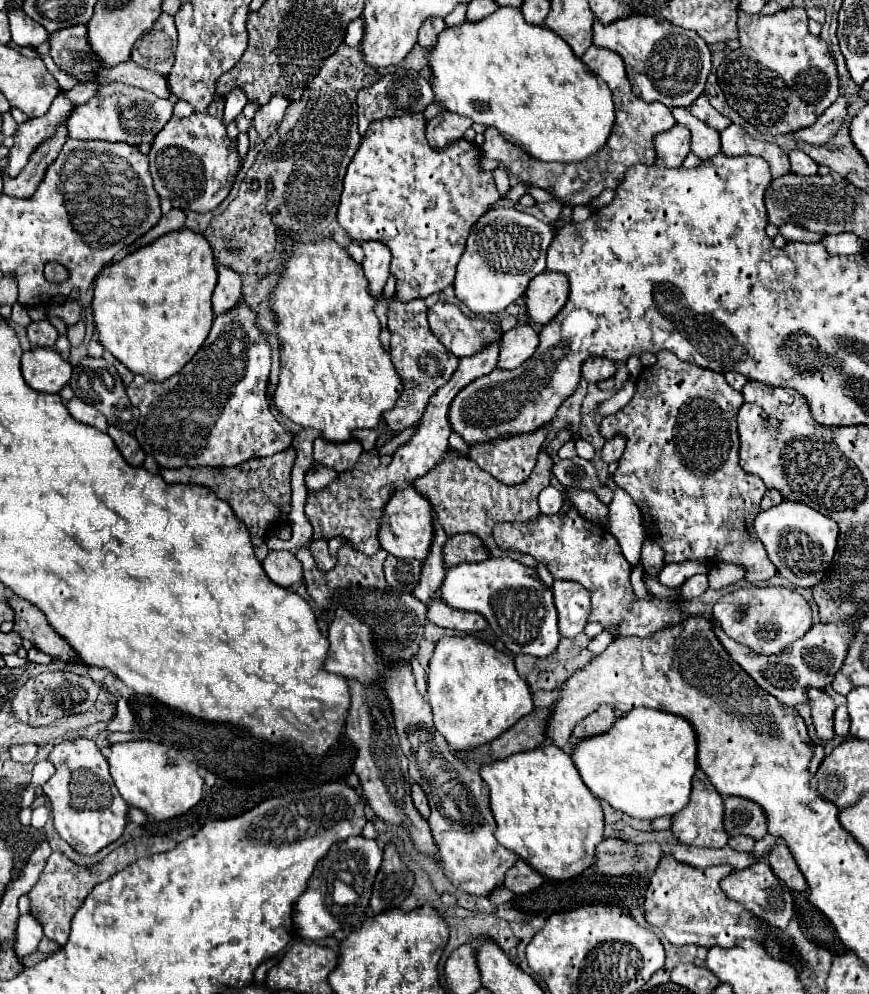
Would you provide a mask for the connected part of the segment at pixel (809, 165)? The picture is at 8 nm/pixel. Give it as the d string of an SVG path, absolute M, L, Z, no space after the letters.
M800 149L788 151L790 157L790 169L794 175L814 175L818 173L818 165Z

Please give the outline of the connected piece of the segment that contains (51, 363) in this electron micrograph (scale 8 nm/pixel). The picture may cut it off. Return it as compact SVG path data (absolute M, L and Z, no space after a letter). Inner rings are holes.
M36 347L22 355L22 377L24 381L44 393L58 393L72 375L72 365L50 347Z

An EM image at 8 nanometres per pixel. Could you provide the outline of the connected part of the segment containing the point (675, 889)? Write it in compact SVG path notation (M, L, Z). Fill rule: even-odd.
M670 855L662 857L658 869L652 873L650 885L644 895L644 917L650 925L658 927L672 945L698 945L698 947L734 947L738 939L772 939L770 927L758 921L756 915L746 911L740 903L728 899L720 889L720 881L732 873L730 865L696 869L674 861Z

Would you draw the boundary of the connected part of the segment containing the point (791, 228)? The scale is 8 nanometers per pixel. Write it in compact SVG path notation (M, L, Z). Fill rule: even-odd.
M784 223L780 225L780 235L786 239L786 241L822 241L826 235L818 235L818 233L810 233L806 229L800 229L796 225L790 225L790 223Z

